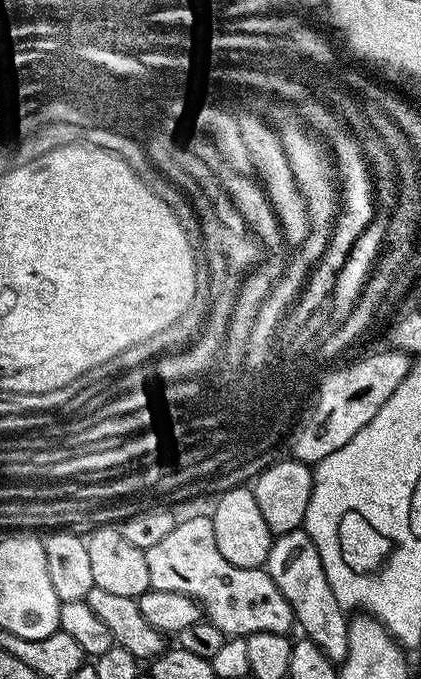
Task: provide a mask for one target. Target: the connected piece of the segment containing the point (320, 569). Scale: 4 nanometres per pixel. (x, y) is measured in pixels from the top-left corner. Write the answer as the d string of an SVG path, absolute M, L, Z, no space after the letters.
M303 527L273 539L266 571L278 586L278 590L282 590L282 594L290 602L295 623L304 631L301 633L316 643L334 662L345 660L348 656L349 617L338 598L334 598L334 590L330 590L318 546L314 546Z

